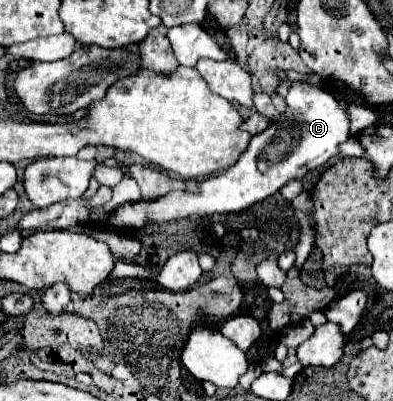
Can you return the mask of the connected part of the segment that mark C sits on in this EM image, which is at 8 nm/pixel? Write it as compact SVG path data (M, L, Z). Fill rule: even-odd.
M296 81L290 85L286 95L286 111L280 121L268 127L264 133L252 137L250 145L242 153L242 157L226 169L218 177L208 177L206 181L198 183L198 191L172 191L158 201L138 201L138 203L124 203L112 211L98 211L90 219L92 221L110 221L110 225L120 227L140 227L146 221L172 221L184 219L190 215L214 215L214 213L230 213L230 211L244 211L250 205L274 195L280 191L290 179L304 177L310 169L324 165L330 157L338 155L338 145L348 141L350 119L346 109L338 105L332 93L308 85L306 81Z

